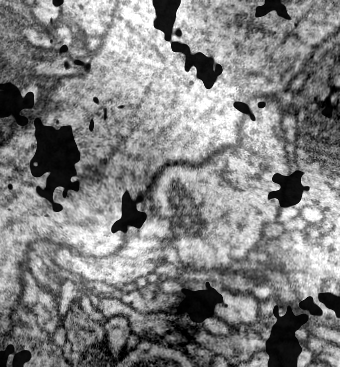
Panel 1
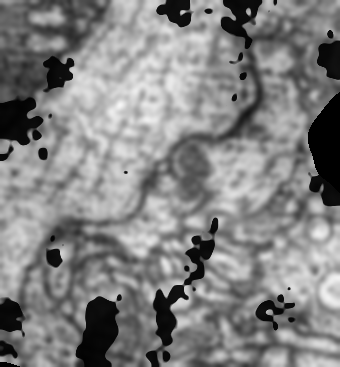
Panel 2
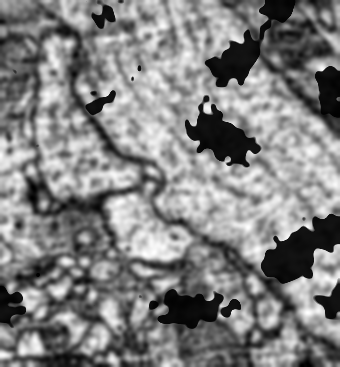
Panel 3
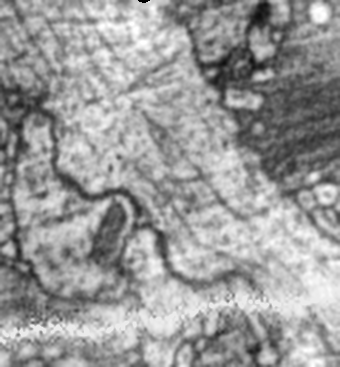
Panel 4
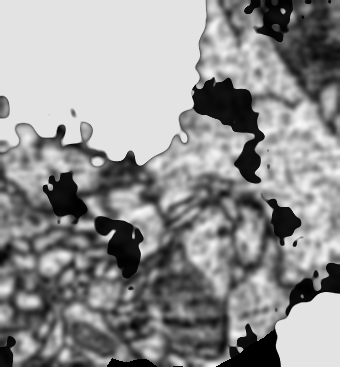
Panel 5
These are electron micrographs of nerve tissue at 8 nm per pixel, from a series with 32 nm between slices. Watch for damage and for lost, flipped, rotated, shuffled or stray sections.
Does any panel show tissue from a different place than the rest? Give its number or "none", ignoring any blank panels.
none

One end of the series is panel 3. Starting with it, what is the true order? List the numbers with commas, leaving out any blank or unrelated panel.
3, 5, 2, 4, 1

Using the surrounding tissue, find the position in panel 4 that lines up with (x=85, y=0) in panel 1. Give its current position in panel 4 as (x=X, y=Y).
(x=222, y=27)

